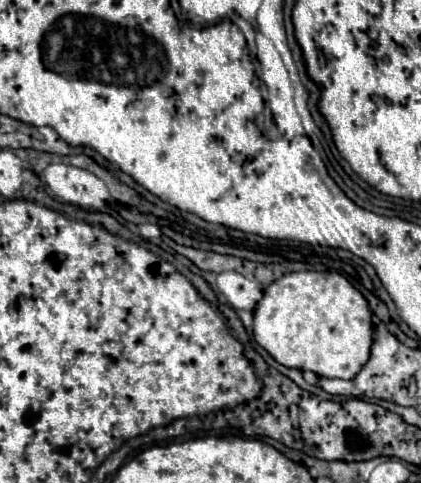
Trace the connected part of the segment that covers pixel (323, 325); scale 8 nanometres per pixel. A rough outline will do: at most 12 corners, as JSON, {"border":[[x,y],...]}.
{"border":[[297,271],[257,303],[281,365],[353,379],[369,361],[365,297],[337,271]]}

